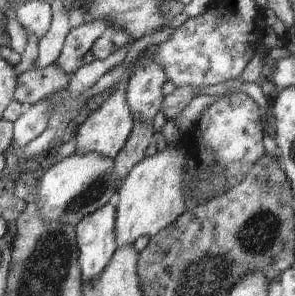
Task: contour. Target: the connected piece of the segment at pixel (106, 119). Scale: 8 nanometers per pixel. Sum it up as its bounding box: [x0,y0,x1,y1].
[75,78,135,160]

